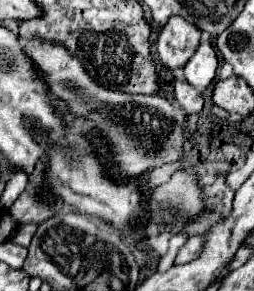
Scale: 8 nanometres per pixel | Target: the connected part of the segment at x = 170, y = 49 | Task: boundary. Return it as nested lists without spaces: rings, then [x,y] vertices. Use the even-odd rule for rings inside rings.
[[[172,16],[156,42],[156,54],[164,66],[170,70],[186,66],[186,62],[194,56],[194,50],[200,42],[200,30],[186,22],[182,16]]]

